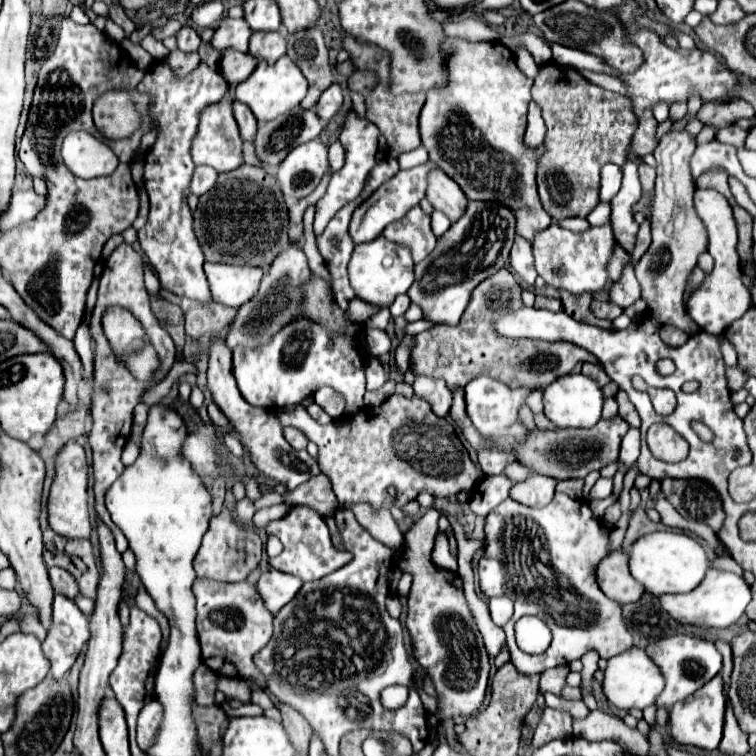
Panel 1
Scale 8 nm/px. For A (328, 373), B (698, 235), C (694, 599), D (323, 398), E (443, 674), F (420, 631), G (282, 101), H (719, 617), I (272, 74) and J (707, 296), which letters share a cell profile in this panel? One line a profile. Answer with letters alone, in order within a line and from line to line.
A
B
C H
D
E F
G I
J

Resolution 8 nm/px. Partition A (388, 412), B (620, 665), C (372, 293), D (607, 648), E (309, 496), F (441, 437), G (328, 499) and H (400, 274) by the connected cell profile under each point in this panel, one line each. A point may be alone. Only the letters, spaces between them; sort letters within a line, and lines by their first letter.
A F
B
C H
D
E G

